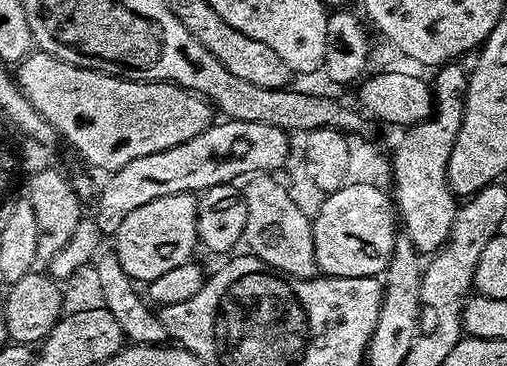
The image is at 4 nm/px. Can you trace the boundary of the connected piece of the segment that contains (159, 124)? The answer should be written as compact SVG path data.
M39 49L21 59L18 70L21 90L34 107L50 121L57 136L65 139L90 166L101 167L105 173L122 169L138 157L162 153L164 149L174 149L176 145L198 137L198 133L208 130L214 123L214 111L208 100L186 90L185 87L177 87L174 83L145 83L105 75L102 71L70 65Z

